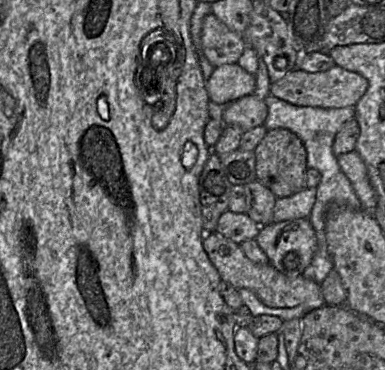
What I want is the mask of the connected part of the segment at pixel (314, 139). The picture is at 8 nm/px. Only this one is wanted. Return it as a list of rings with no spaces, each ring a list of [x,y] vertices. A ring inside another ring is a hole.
[[[272,95],[266,96],[264,101],[268,108],[268,115],[263,126],[267,130],[277,128],[288,129],[297,135],[302,141],[307,153],[307,170],[313,168],[321,174],[321,181],[316,187],[316,201],[309,216],[309,220],[316,234],[318,247],[311,263],[302,273],[304,278],[321,284],[333,269],[333,262],[327,250],[325,236],[325,214],[329,204],[334,203],[352,210],[363,210],[361,202],[357,198],[349,180],[340,169],[337,156],[333,153],[335,136],[346,121],[354,118],[355,106],[331,109],[300,107],[280,100]]]

